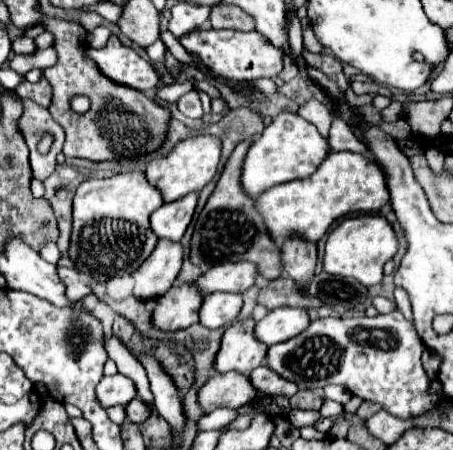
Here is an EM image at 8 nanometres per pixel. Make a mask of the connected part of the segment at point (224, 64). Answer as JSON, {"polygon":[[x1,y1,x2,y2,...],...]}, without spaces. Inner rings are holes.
{"polygon":[[193,30,187,36,179,38,179,44,191,52,197,54,203,64,231,80,255,80,255,78,271,78,277,76,283,68,283,52,277,50,265,36,259,32,241,32,241,30],[267,70,267,74,265,74]]}

